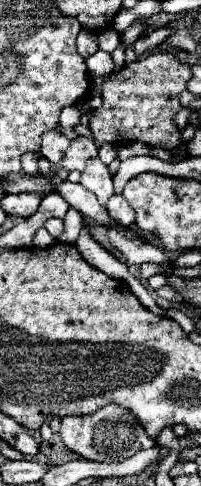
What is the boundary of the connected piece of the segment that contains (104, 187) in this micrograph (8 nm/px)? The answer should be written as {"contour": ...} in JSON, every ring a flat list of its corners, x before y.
{"contour":[[87,160,87,168,81,172,81,180,79,180,87,190,91,190,99,204,107,204,109,196,115,192,113,190,113,178,109,168,101,162,101,160]]}

